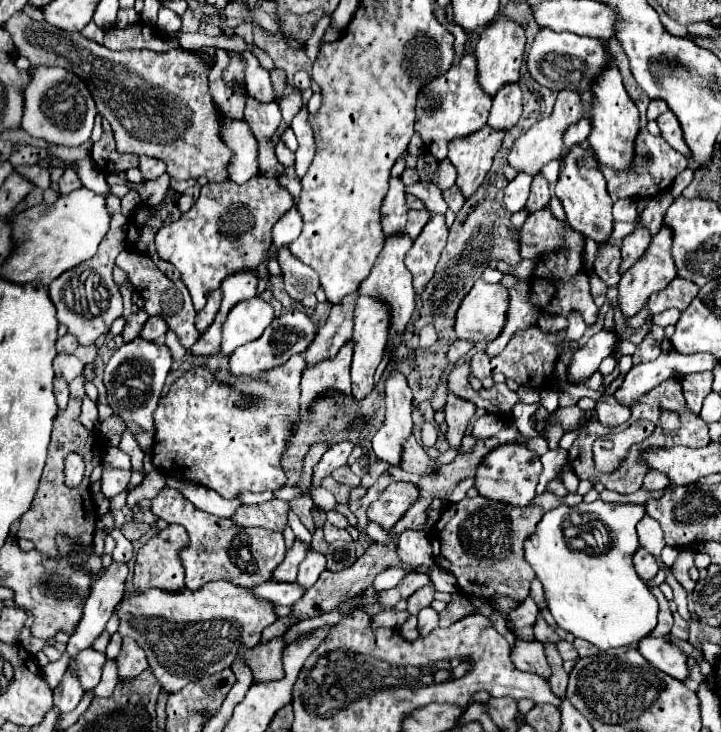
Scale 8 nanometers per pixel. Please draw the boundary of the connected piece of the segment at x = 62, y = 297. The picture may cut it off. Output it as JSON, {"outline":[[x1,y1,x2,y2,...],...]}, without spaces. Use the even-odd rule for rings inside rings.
{"outline":[[91,157,76,161,70,165,77,167,76,173,79,176,84,187,94,191,97,194,105,196,107,201,107,210,112,214,109,233,105,241,101,243,101,249,97,249,97,257,77,265,77,269,69,269,69,273,63,273,53,285,49,285,49,297,57,309,57,321,63,323,69,333,77,337,81,345,91,345,99,335,109,331,111,323,121,315,123,311,123,301,121,293,117,291,117,285,113,283,111,269,115,265,115,257,123,251,125,247,125,235,127,235,127,217,119,213,119,197,109,193,106,176,100,172]]}

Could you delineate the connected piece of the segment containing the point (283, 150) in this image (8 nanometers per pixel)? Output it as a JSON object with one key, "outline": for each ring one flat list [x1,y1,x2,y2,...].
{"outline":[[283,141,277,143,277,159,284,168,293,167,295,163,295,155,287,149,287,145]]}

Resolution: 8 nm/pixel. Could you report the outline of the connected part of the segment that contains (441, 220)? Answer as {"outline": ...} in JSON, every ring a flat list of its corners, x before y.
{"outline":[[433,215,429,223,423,227,419,237,413,241,413,247,405,255,405,265,413,275,415,293,421,295,425,285,435,273,435,265,439,261,441,251,447,243,447,225,445,215]]}

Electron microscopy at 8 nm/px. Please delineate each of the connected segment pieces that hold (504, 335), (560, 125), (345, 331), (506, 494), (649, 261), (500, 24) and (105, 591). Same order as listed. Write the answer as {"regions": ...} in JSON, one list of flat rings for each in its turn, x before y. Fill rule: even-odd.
{"regions":[[[505,275,501,285,507,285,507,291,511,295,511,307,509,307,505,329,485,349,485,353,489,353,489,357,497,357,497,353,501,353,505,349,505,345,509,343,513,333,517,333,517,329,527,329,529,325,537,325,537,319,541,315,539,307,535,307,529,301,531,287,527,281,517,281,515,277]],[[563,89,563,91,559,91,553,113,551,113,549,117,537,121,529,131,525,131,525,133,515,141,515,145,513,145,513,149,511,149,509,157,507,157,509,165,511,165,517,173,537,175,537,173,541,171,543,165,547,165,547,163,553,161,553,159,559,159,561,151,565,149,565,145,563,145,563,141,561,141,563,131,565,131,569,125,573,125,573,123,577,123,579,119,583,119,583,115,585,115,585,113,583,113,579,95,573,93,571,89]],[[351,293,343,297,339,305,331,307,331,313,325,321,325,325,317,331,317,337,305,351,305,363,315,365,319,361,325,361,339,353,339,349,351,339,353,333,353,307,357,301,357,293]],[[517,443,499,445,497,449,493,449,493,453,487,453,485,461,481,461,481,465,477,467,475,489,485,499,525,507,535,497,535,487,539,483,541,471,543,471,543,467,541,467,539,455,535,451,527,449,525,445,517,445]],[[663,227,653,239,651,245,647,249,647,253,621,277,619,281,619,297,617,297,617,307,621,309,625,319,635,317,647,303,649,295,655,291,665,289,677,275,675,275,675,265,673,265,673,257,671,257,671,229]],[[501,17,493,21,491,25,485,25,481,29,481,39,477,43,475,55,477,55,477,83,481,89,489,95,495,97,501,85,507,83,517,83,519,81,519,67,523,61,523,51,525,51,525,31,521,25,515,25,513,21]],[[111,563,103,575,93,581,91,595,85,603,83,617,67,643,67,653,73,659,79,651,93,645,93,641,103,633,105,623,113,615,115,607,125,595,125,581,129,575,129,567,125,563]]]}

